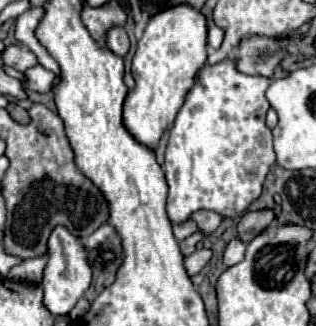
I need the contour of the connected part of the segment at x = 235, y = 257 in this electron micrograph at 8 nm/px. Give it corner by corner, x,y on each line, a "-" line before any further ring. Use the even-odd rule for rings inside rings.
238,238
230,240
226,250
224,250
224,266
230,268
230,266
242,262
244,260
244,250
246,250
246,246
244,246
242,240
238,240

